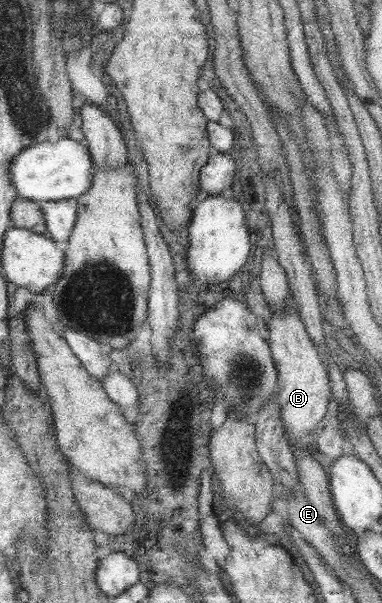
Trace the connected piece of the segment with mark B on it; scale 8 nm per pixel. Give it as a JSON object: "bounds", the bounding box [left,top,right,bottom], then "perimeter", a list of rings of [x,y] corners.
{"bounds":[259,252,330,451],"perimeter":[[[263,252],[260,261],[259,287],[269,310],[272,312],[271,322],[267,330],[267,343],[270,349],[270,354],[275,366],[277,378],[277,393],[276,403],[278,404],[279,419],[284,427],[286,440],[294,447],[300,447],[302,451],[306,451],[311,444],[311,431],[325,415],[327,402],[330,399],[330,385],[326,370],[326,365],[322,362],[318,351],[315,349],[314,343],[311,343],[307,332],[304,330],[303,324],[299,319],[298,312],[292,304],[288,283],[286,282],[285,272],[277,263],[277,260],[270,256],[267,252]]]}

